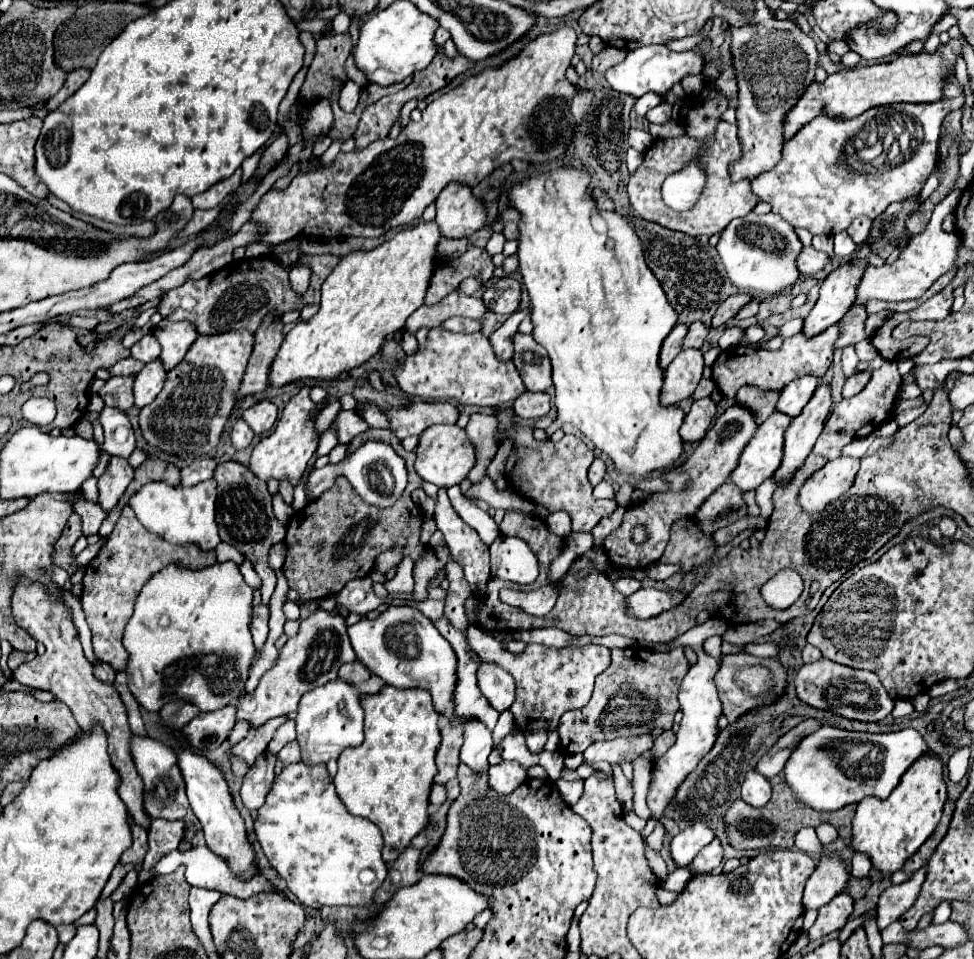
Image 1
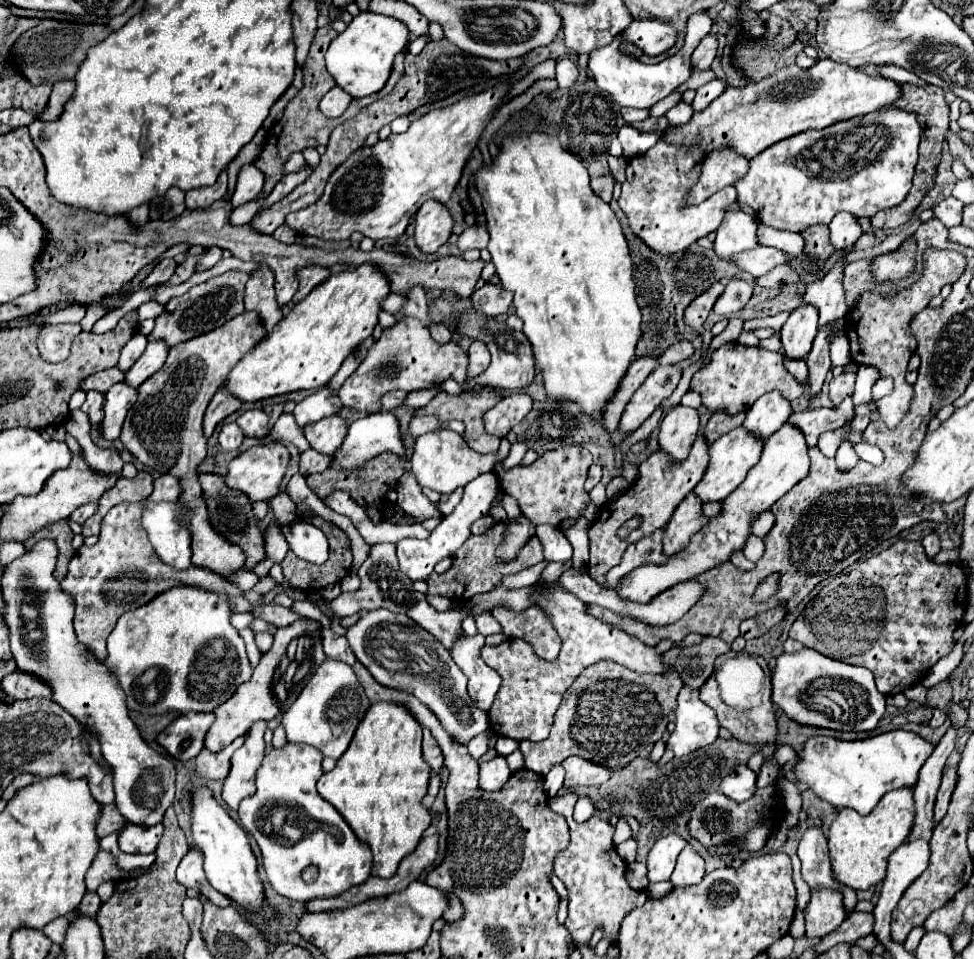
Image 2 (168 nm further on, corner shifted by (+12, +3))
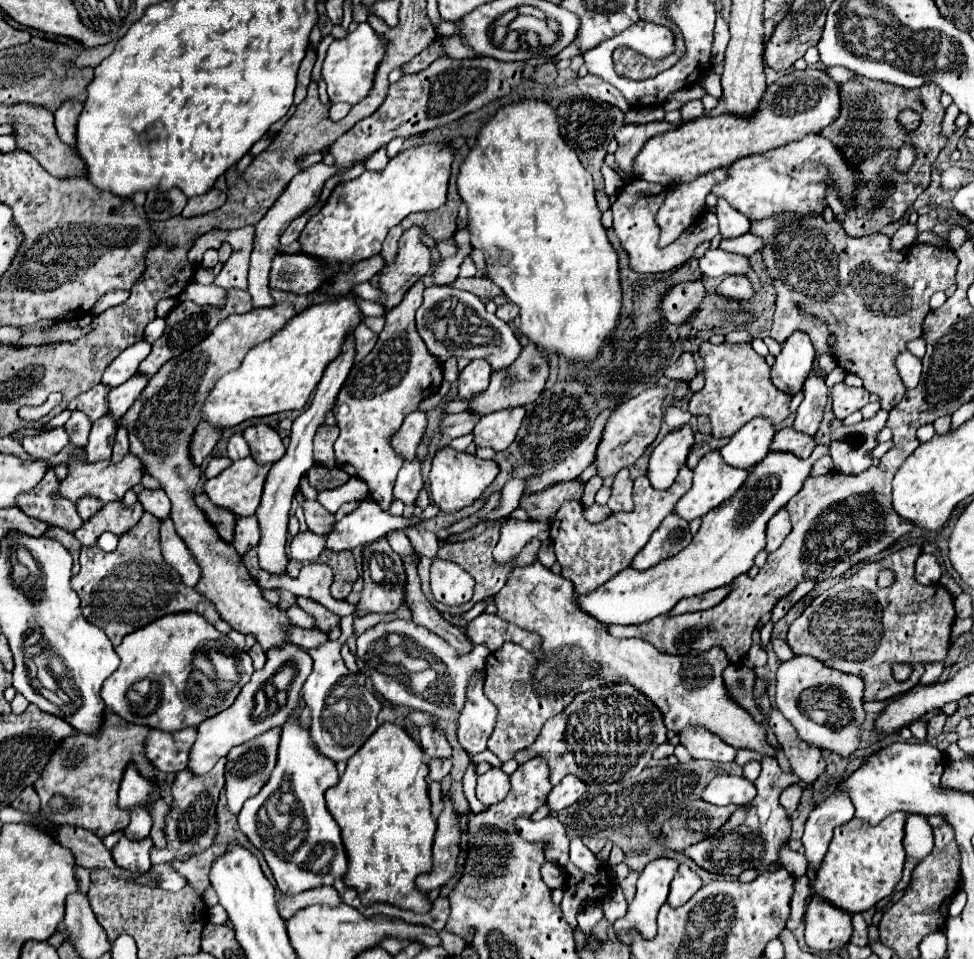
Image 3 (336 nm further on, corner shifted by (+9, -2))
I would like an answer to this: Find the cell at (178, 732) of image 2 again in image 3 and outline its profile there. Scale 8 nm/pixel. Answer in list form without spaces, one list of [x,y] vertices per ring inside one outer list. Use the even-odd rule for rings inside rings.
[[[183,728],[173,734],[153,730],[145,742],[147,758],[159,770],[177,774],[187,768],[193,742],[195,742],[195,728]]]

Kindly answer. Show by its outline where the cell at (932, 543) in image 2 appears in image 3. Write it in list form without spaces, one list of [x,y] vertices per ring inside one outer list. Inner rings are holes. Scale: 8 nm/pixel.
[[[923,552],[919,558],[917,558],[917,566],[915,566],[915,578],[917,582],[921,584],[937,584],[939,578],[941,578],[941,566],[935,558],[935,554],[929,554],[929,552]]]

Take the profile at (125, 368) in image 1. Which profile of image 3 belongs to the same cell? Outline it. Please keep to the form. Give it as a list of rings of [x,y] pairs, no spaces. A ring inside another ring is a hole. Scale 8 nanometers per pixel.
[[[97,384],[91,390],[79,394],[75,400],[71,400],[69,410],[83,410],[91,420],[97,420],[107,412],[109,392],[111,390],[105,384]]]

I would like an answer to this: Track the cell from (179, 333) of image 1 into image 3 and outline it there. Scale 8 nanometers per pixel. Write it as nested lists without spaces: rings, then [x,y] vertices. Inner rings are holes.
[[[137,372],[127,382],[123,382],[121,386],[111,390],[111,394],[109,394],[109,412],[115,416],[115,420],[119,420],[129,410],[129,406],[139,398],[139,394],[147,386],[147,382],[149,382],[149,378],[139,376],[139,372]]]

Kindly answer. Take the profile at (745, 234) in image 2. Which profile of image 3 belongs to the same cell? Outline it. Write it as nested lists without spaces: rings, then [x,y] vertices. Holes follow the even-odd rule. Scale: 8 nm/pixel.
[[[719,198],[717,202],[717,216],[719,216],[719,228],[723,238],[739,238],[747,234],[751,228],[751,222],[747,220],[747,216],[743,216],[739,210],[729,206],[723,198]]]

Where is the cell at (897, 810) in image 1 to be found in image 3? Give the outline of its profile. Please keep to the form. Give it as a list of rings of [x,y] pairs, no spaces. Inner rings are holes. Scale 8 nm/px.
[[[907,812],[891,814],[877,826],[869,826],[863,820],[851,818],[847,824],[835,828],[829,850],[813,882],[815,892],[833,906],[843,908],[849,914],[869,910],[879,900],[891,896],[901,880],[905,864],[905,850],[903,850],[905,818]]]

